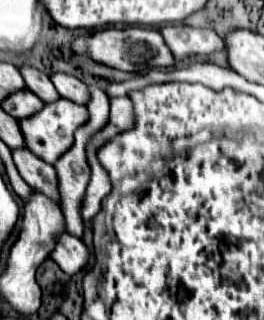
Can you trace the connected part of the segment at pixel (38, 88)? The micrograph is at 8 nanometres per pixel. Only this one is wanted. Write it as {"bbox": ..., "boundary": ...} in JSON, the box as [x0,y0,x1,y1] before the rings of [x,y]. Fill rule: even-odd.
{"bbox":[19,66,59,102],"boundary":[[[19,66],[19,72],[27,84],[27,88],[31,92],[35,92],[43,102],[53,102],[59,98],[57,90],[53,88],[49,76],[45,76],[45,72],[37,70],[37,68],[29,68],[29,66]]]}

